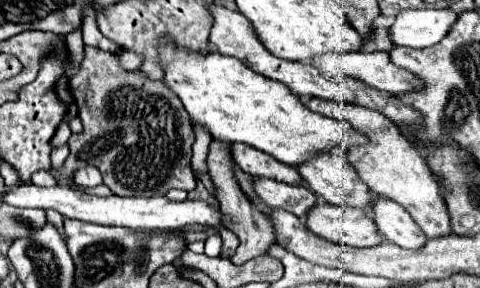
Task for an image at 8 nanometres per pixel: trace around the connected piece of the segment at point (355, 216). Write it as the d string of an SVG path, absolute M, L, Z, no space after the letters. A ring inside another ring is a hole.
M316 204L306 216L306 224L316 236L344 246L370 248L382 244L374 220L360 208Z

